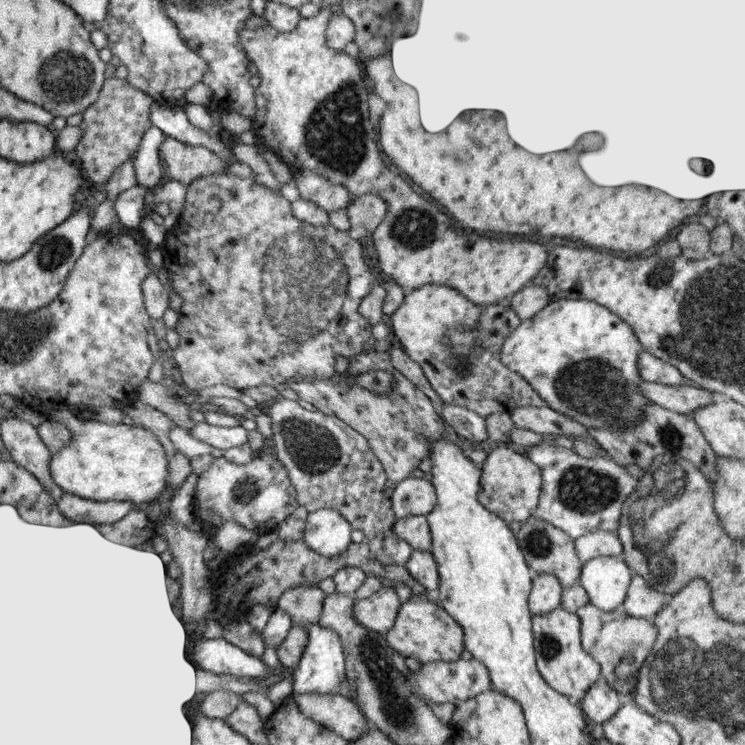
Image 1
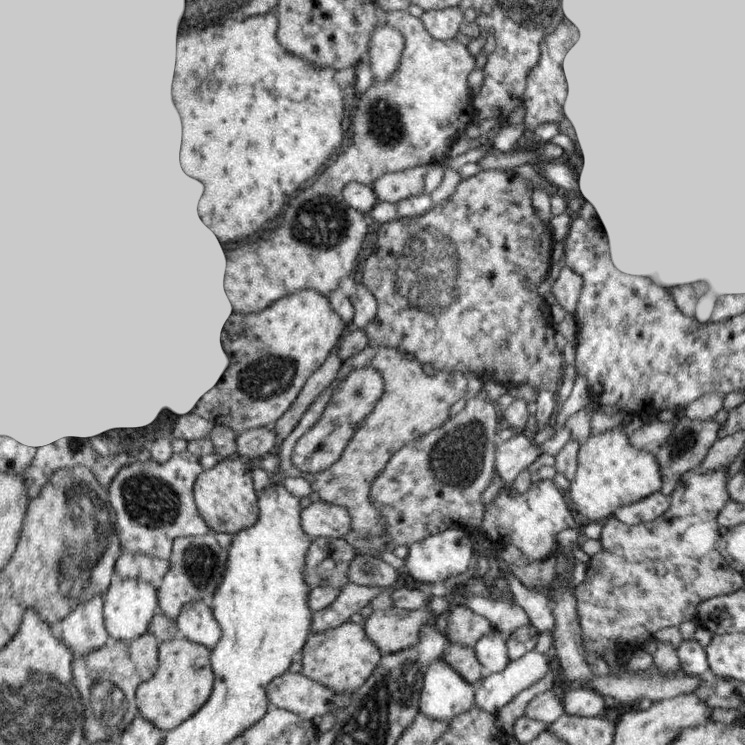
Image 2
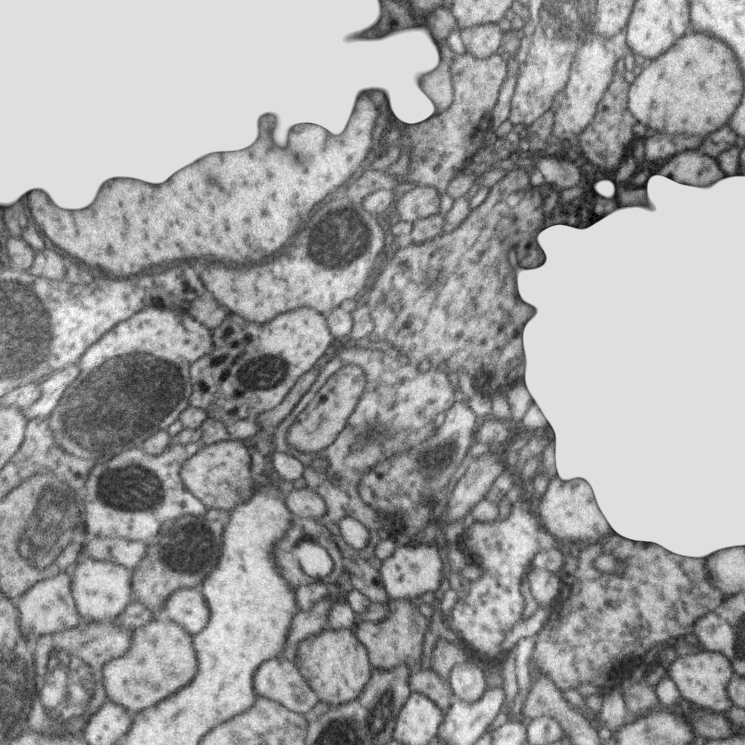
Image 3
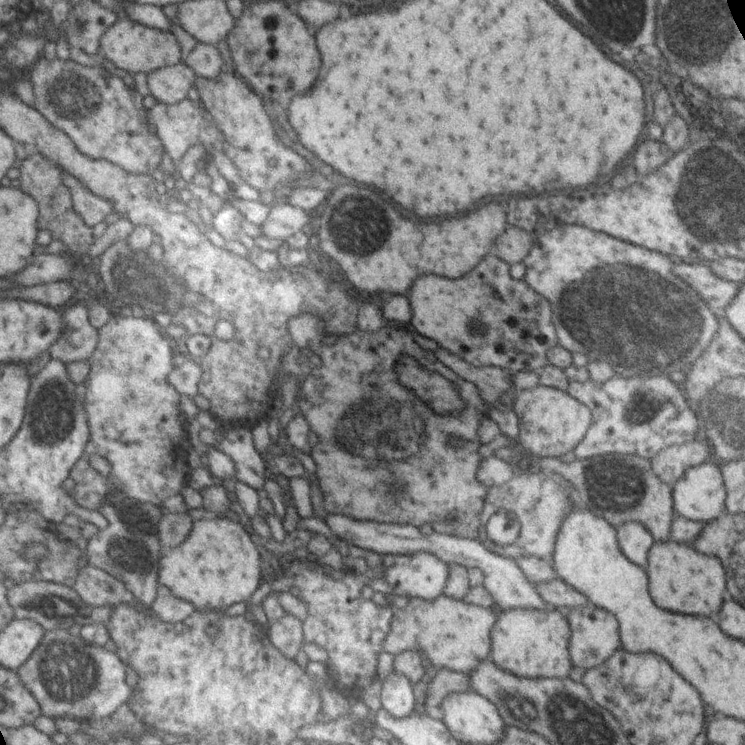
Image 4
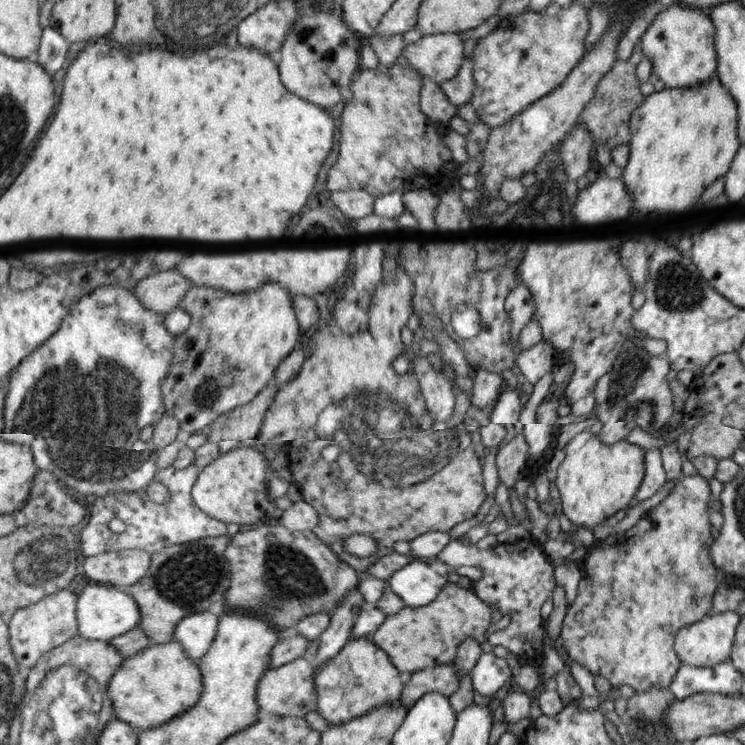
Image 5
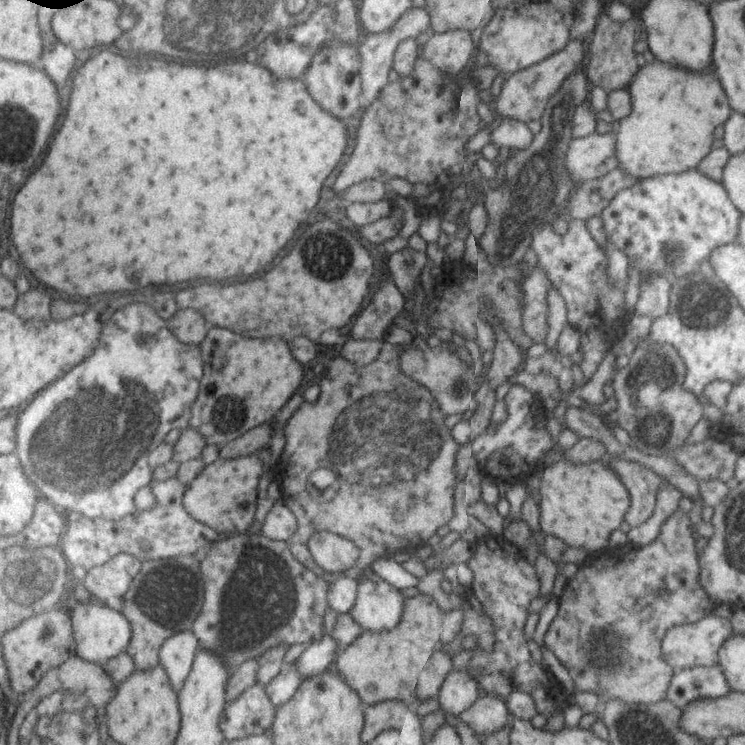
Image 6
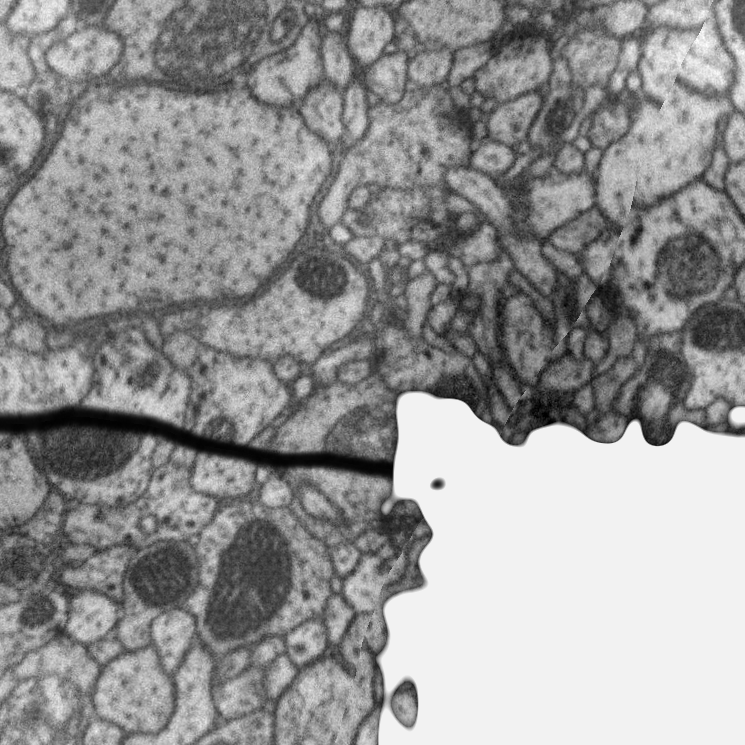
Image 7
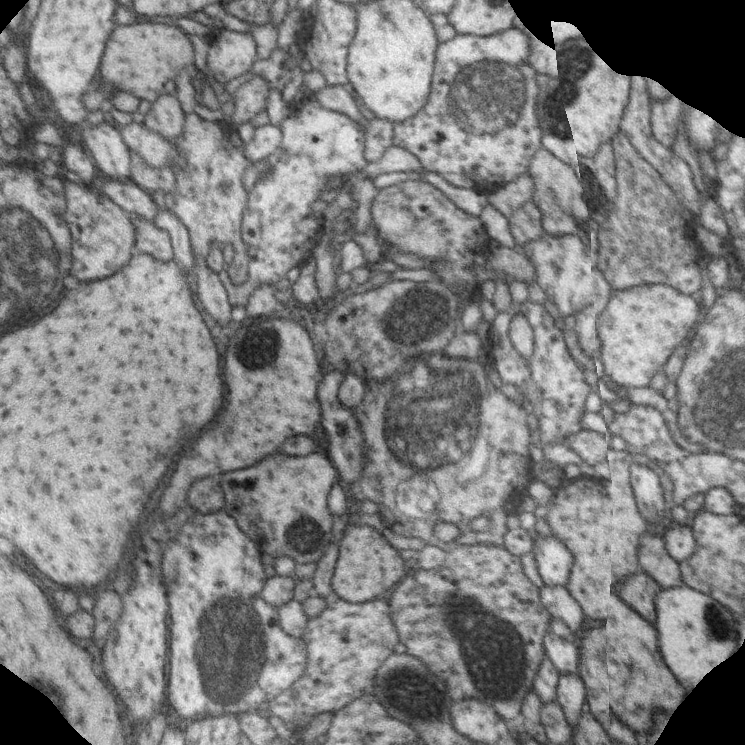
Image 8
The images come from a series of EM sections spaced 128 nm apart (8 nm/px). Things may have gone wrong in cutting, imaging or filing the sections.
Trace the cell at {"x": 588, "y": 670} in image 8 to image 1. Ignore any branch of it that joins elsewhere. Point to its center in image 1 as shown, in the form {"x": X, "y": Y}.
{"x": 425, "y": 632}

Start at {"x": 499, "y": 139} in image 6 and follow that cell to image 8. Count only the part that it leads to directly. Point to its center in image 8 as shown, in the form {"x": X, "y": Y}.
{"x": 266, "y": 142}

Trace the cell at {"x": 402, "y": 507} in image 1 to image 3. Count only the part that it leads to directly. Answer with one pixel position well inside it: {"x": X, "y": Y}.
{"x": 307, "y": 503}

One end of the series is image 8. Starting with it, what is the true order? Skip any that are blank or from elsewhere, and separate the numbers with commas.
8, 7, 6, 5, 4, 3, 2, 1

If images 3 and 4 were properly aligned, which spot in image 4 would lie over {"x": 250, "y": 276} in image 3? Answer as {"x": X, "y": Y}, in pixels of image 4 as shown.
{"x": 451, "y": 221}

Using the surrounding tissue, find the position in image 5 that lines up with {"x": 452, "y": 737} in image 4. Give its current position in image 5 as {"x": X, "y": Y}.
{"x": 459, "y": 722}

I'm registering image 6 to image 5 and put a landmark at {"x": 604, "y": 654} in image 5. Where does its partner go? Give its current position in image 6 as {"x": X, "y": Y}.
{"x": 589, "y": 659}

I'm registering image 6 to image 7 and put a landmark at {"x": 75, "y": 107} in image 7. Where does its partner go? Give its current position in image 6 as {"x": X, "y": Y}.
{"x": 80, "y": 82}

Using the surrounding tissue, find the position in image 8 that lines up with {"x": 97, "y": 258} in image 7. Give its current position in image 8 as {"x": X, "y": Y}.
{"x": 76, "y": 484}

